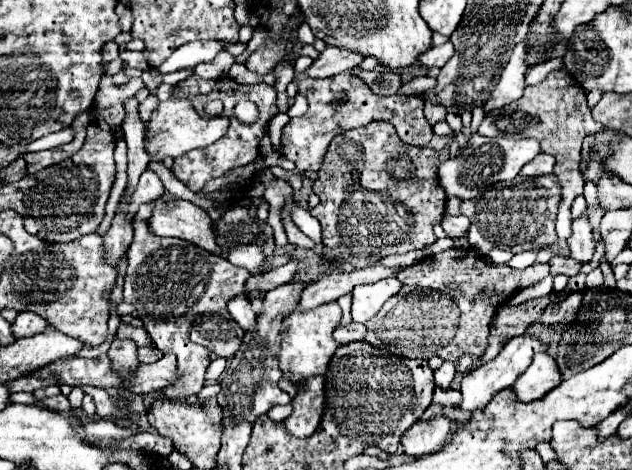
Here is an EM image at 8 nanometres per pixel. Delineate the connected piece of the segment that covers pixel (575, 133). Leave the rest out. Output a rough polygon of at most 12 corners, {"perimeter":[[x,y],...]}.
{"perimeter":[[560,68],[484,118],[482,136],[538,138],[562,186],[556,232],[572,234],[582,140],[602,128]]}

